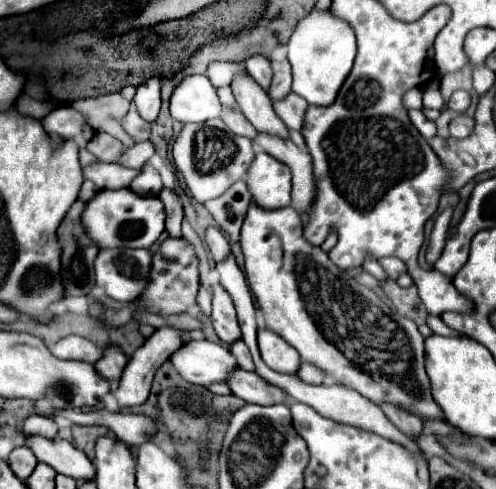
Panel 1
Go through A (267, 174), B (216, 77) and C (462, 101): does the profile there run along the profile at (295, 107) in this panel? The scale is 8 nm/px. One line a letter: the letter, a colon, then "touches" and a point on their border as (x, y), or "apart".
A: apart
B: apart
C: apart

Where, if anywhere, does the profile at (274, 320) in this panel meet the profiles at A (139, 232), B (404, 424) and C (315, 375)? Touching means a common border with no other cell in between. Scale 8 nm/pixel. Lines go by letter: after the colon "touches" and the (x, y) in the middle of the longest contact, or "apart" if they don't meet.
A: apart
B: touches (403, 408)
C: touches (316, 366)

